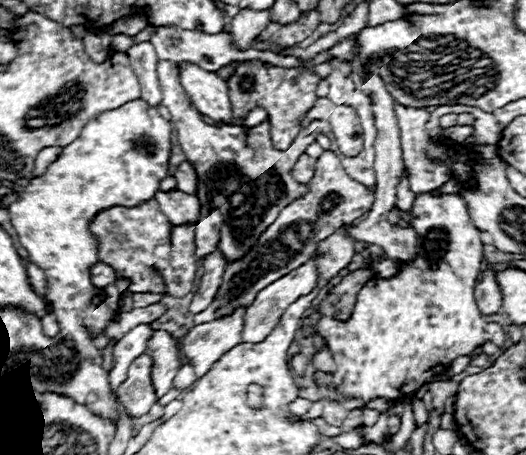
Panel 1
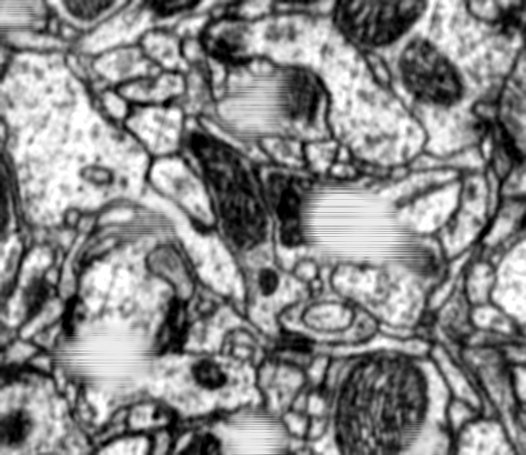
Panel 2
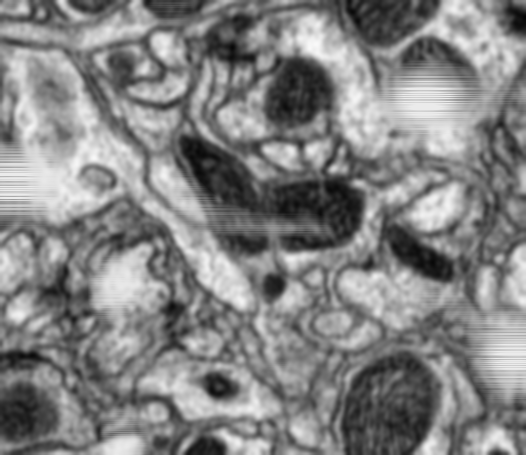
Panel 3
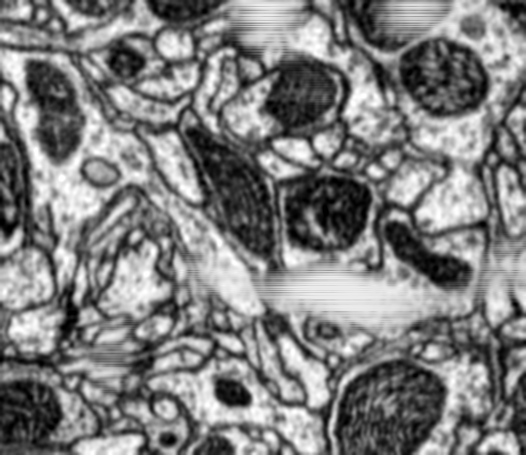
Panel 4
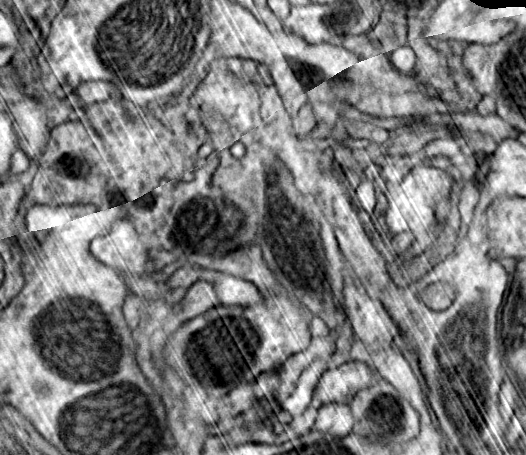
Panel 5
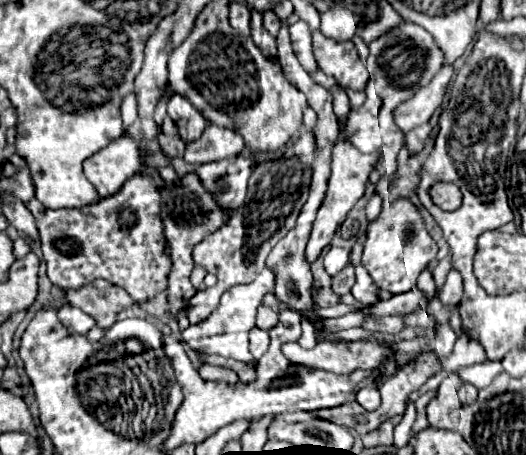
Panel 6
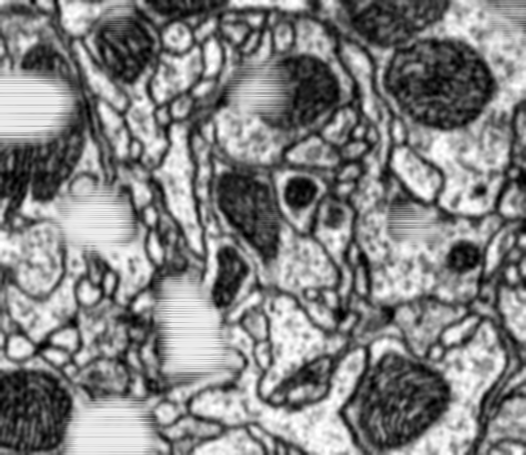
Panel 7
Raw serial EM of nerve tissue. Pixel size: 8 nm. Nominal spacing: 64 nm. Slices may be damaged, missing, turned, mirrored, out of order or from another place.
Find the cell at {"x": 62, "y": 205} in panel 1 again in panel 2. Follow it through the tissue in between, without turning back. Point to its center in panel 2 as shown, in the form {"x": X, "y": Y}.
{"x": 365, "y": 117}

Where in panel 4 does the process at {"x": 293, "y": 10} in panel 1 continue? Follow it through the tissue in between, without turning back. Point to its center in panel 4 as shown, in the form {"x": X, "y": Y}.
{"x": 521, "y": 329}

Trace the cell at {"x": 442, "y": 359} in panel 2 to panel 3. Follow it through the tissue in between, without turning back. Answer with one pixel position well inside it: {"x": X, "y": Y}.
{"x": 472, "y": 408}

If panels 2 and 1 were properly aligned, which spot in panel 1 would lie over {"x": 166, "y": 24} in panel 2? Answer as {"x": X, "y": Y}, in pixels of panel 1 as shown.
{"x": 96, "y": 359}

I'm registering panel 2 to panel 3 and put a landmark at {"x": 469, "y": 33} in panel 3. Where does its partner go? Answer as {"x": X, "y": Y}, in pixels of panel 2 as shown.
{"x": 458, "y": 34}

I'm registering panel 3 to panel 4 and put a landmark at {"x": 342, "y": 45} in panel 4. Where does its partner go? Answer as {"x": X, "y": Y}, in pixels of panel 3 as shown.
{"x": 338, "y": 42}

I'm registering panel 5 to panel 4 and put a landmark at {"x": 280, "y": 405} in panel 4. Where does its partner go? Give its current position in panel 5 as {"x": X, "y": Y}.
{"x": 260, "y": 59}

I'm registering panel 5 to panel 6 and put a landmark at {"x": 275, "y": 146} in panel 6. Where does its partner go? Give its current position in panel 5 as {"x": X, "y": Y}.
{"x": 283, "y": 295}

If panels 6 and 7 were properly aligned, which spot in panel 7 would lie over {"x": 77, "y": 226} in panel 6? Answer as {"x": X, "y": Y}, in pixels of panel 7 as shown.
{"x": 449, "y": 240}

